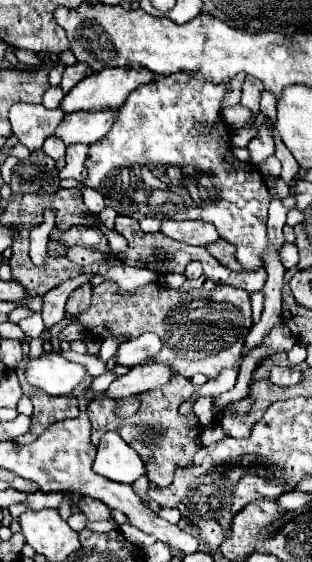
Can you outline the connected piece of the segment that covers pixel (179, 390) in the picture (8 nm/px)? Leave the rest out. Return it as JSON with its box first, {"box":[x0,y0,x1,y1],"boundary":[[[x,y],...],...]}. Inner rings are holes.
{"box":[87,374,203,488],"boundary":[[[175,374],[165,386],[157,390],[149,390],[139,394],[141,408],[131,418],[119,418],[115,416],[115,400],[109,396],[99,396],[93,400],[87,408],[89,420],[91,420],[91,442],[97,446],[101,436],[105,432],[117,432],[145,462],[147,466],[147,478],[157,484],[157,488],[167,488],[173,480],[177,466],[189,466],[195,450],[201,448],[201,434],[203,426],[199,424],[199,418],[191,414],[181,414],[179,406],[187,402],[191,396],[195,396],[195,386],[189,378]]]}

